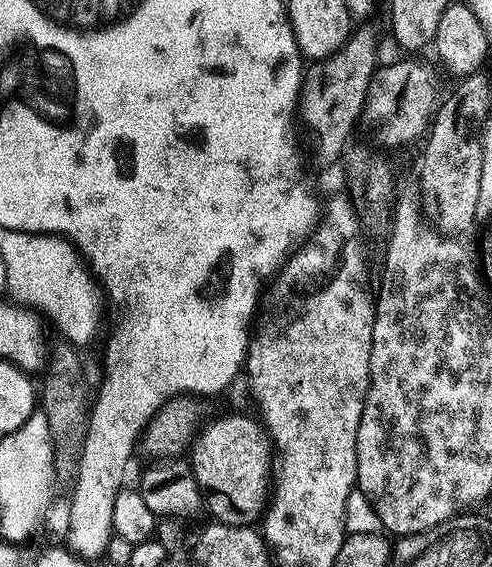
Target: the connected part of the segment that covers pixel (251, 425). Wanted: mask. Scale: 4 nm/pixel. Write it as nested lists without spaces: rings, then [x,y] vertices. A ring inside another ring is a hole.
[[[243,414],[215,418],[194,435],[189,446],[191,471],[203,491],[206,513],[211,513],[215,517],[212,519],[224,526],[251,526],[269,498],[269,465],[273,454],[266,433],[252,418]]]

